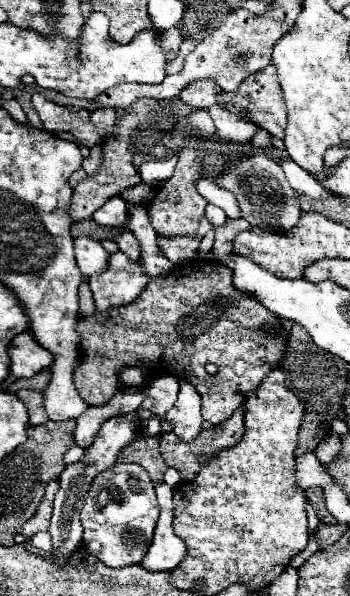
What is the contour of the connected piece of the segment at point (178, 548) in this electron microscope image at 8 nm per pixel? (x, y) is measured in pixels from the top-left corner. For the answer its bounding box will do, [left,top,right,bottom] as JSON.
[141,483,187,571]

